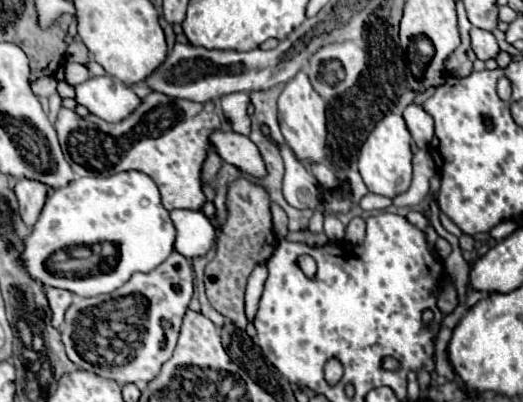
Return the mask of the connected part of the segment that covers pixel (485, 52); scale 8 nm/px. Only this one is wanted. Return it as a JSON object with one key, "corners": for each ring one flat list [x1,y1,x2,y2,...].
{"corners":[[477,27,471,29,471,47,473,47,477,59,481,59,481,61,497,59,499,51,501,51,495,37,493,37,493,33,477,29]]}

